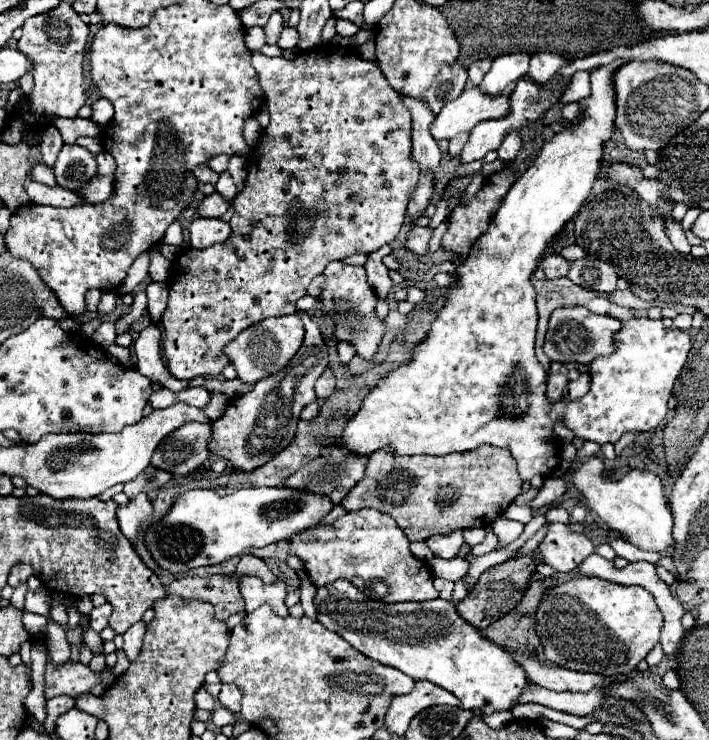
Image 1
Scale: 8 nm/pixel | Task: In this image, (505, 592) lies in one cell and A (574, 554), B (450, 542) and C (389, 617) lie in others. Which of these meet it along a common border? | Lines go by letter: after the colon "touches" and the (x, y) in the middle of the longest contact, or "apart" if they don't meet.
A: touches (541, 554)
B: apart
C: touches (466, 620)

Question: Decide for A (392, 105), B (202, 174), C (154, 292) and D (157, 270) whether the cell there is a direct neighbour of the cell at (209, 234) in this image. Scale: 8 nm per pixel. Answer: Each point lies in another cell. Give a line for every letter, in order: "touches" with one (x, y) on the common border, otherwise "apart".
A: touches (215, 243)
B: apart
C: apart
D: apart

